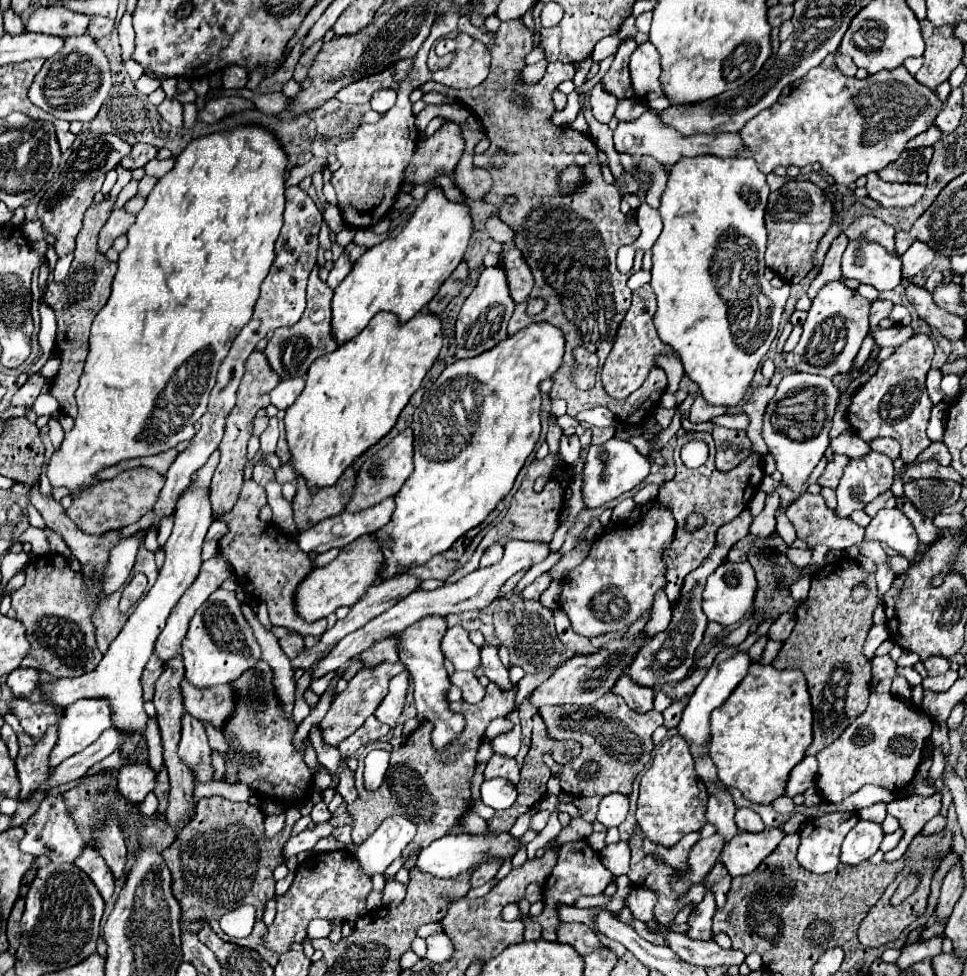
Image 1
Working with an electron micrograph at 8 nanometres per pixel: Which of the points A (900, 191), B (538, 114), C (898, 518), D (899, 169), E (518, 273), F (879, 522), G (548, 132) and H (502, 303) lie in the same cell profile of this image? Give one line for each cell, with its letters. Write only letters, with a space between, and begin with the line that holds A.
A
B G
C F
D
E
H

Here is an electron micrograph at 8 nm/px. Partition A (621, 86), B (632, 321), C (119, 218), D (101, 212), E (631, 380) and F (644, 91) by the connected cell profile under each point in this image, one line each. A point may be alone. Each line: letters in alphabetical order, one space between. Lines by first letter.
A
B E
C
D
F

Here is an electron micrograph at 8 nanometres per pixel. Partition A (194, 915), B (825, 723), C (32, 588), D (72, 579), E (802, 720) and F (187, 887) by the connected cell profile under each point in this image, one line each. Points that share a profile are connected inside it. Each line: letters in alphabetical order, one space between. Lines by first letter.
A F
B
C D
E

